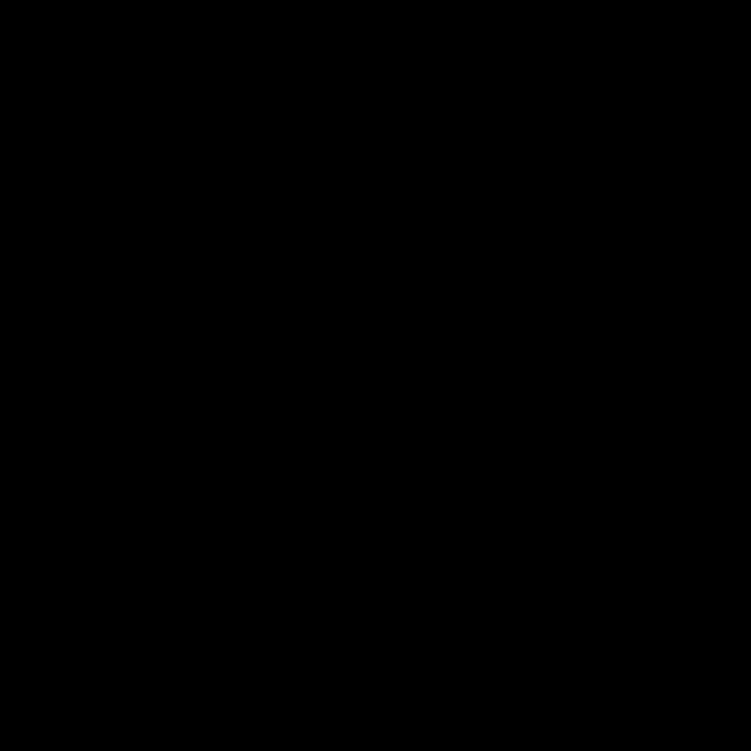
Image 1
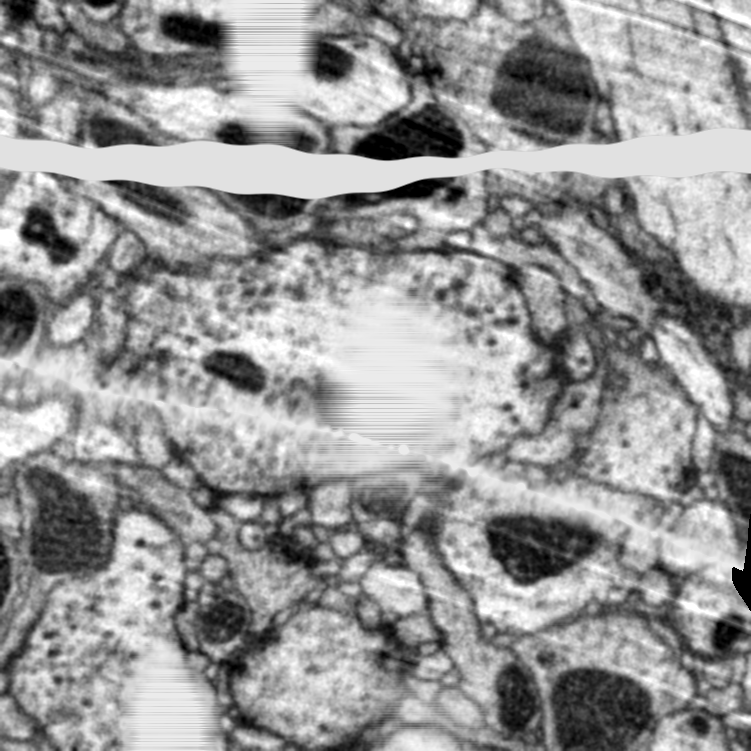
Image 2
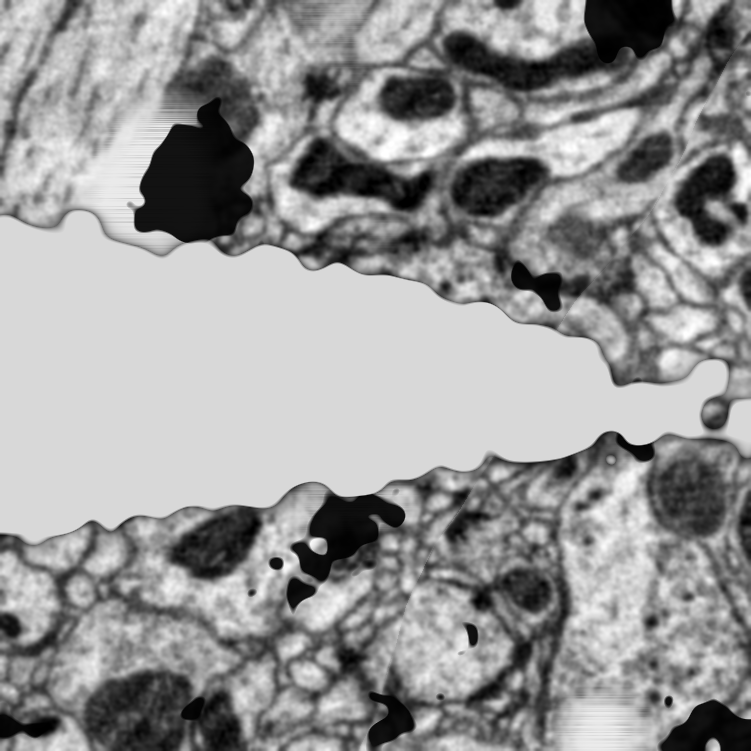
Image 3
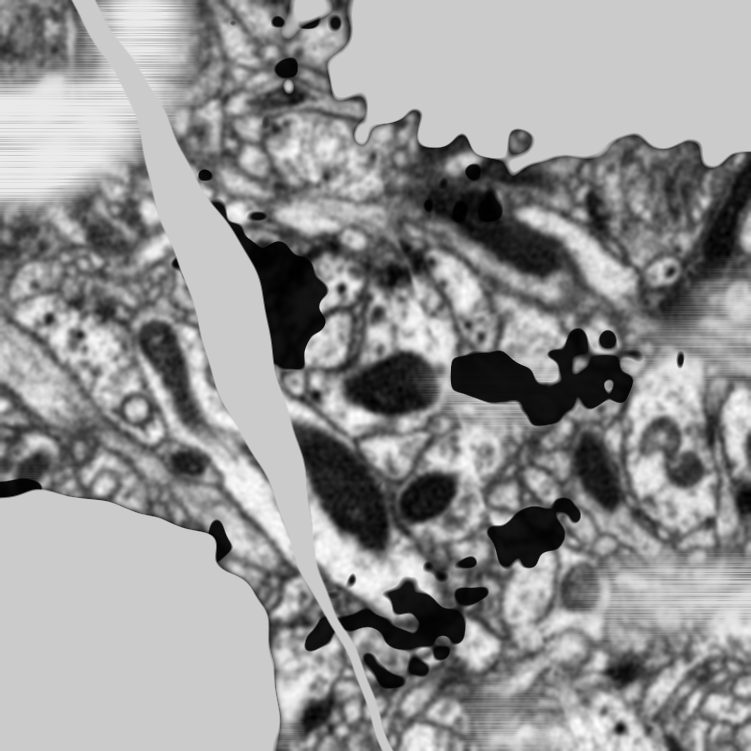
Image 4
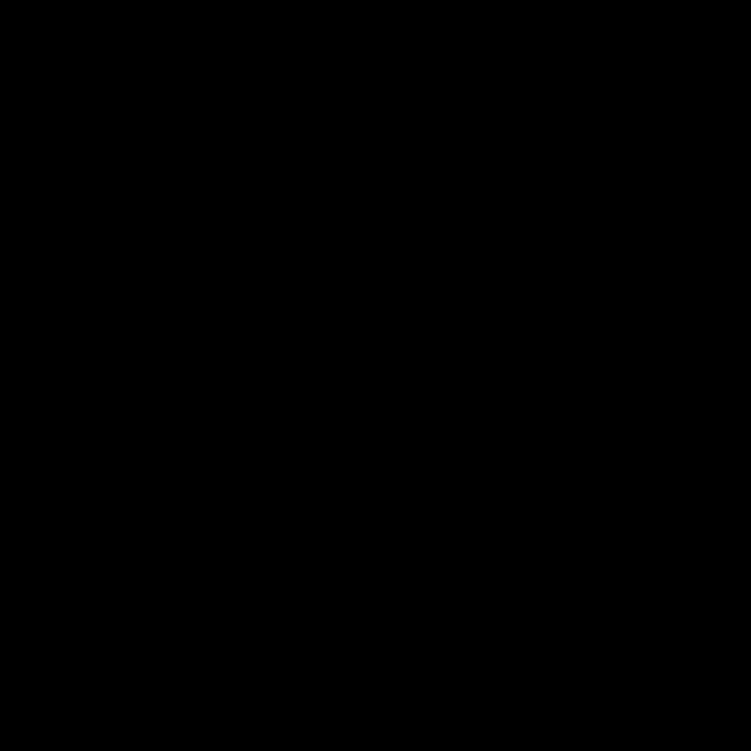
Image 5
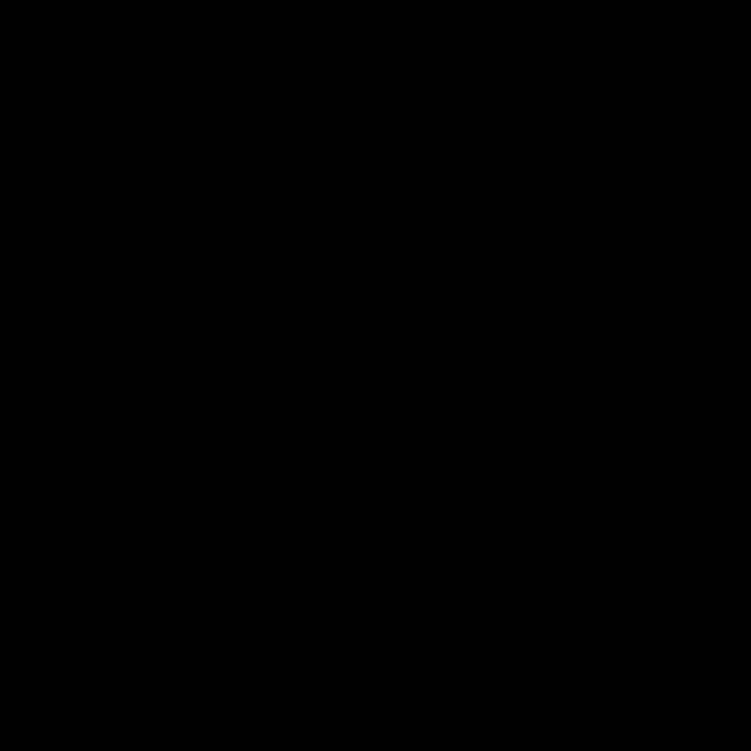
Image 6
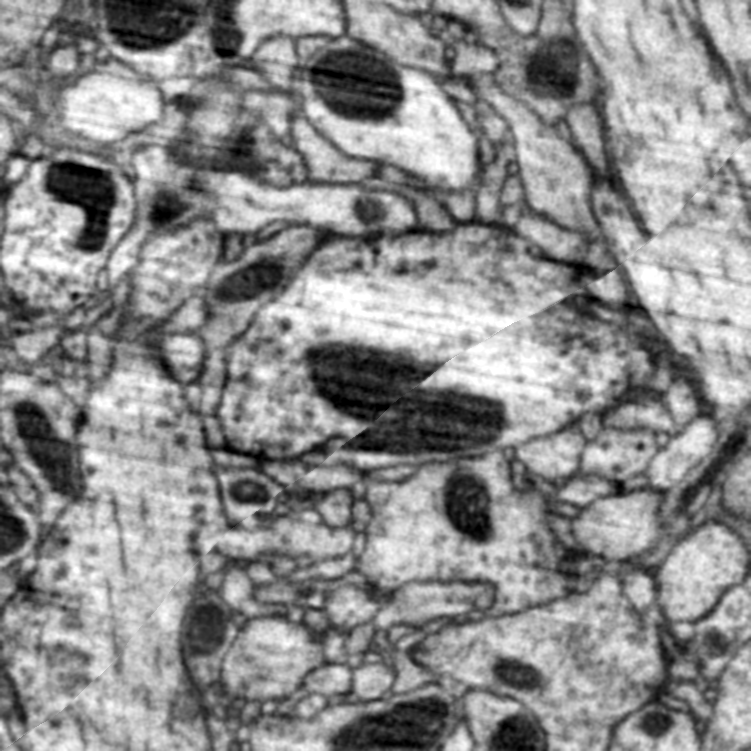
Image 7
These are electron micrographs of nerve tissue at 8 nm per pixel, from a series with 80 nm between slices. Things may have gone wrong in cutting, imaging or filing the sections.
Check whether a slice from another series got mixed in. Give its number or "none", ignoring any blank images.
4

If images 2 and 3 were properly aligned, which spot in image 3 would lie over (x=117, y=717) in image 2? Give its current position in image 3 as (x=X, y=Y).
(x=633, y=692)

